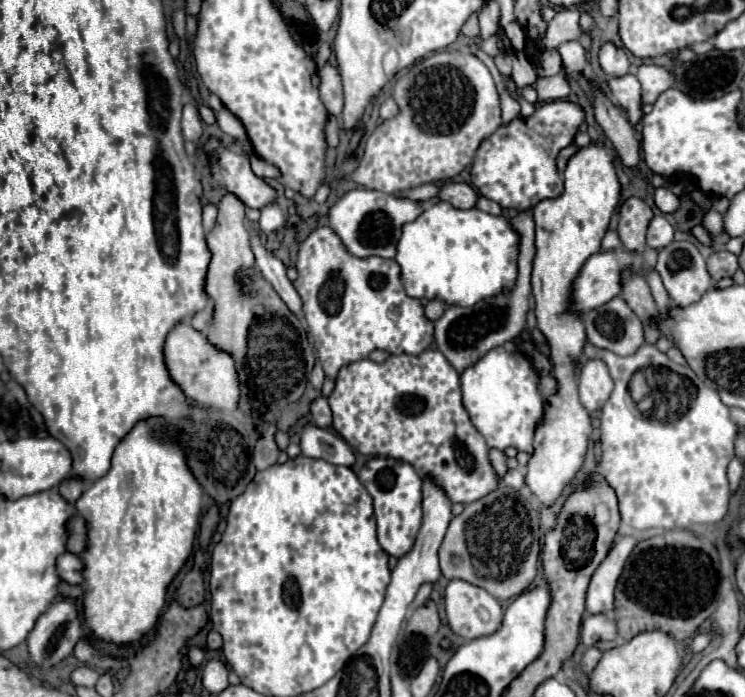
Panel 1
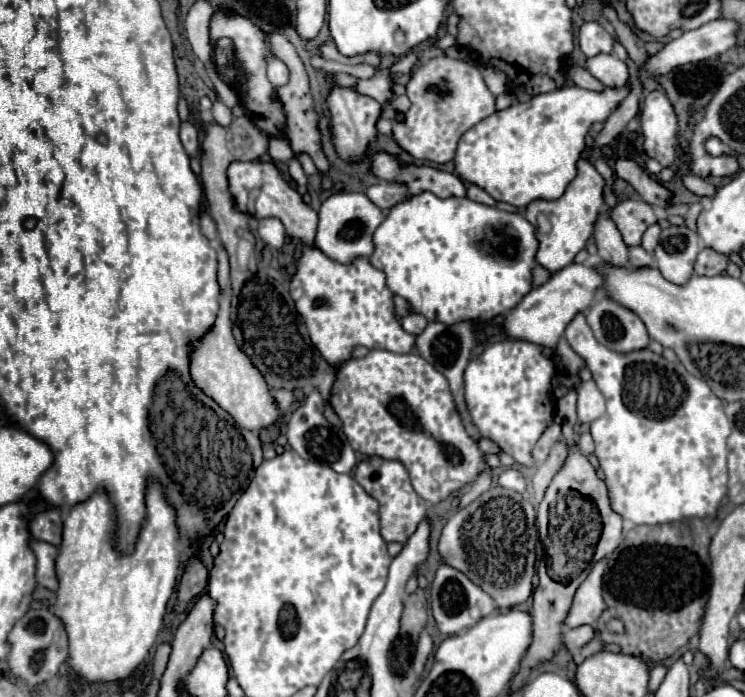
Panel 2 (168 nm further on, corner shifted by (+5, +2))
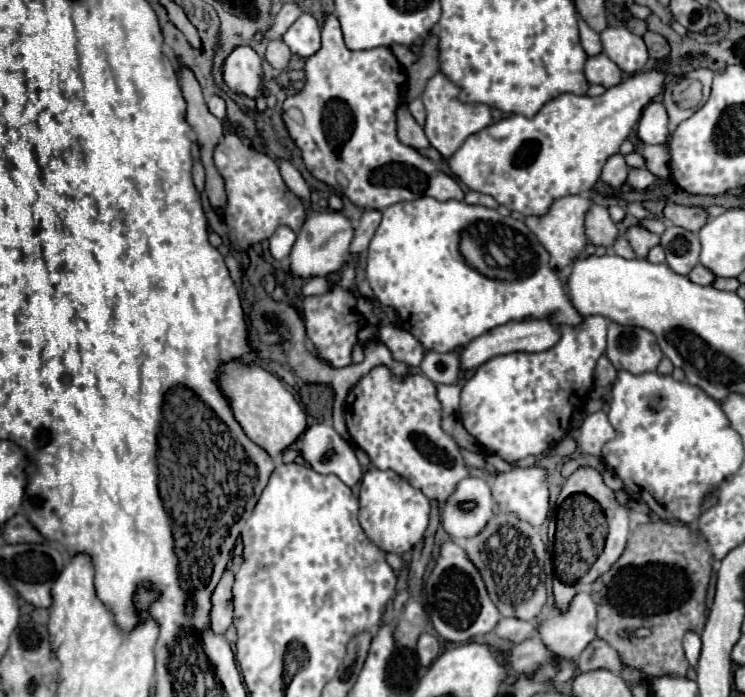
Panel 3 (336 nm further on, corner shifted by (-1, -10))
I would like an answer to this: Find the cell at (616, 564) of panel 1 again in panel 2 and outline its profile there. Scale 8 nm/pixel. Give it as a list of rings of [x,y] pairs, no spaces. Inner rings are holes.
[[[608,558],[596,562],[588,574],[588,578],[580,584],[580,588],[576,590],[572,608],[566,616],[566,626],[576,628],[582,624],[596,624],[596,620],[600,618],[600,614],[604,612],[606,604],[602,598],[602,578],[604,578],[604,564],[608,562]]]

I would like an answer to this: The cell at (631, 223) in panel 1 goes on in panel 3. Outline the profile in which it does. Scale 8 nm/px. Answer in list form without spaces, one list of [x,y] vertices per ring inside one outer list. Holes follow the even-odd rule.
[[[640,226],[628,228],[626,240],[630,242],[636,258],[646,258],[648,252],[650,252],[650,248],[654,248],[656,244],[660,244],[660,236],[658,234],[652,234],[652,232],[648,232],[646,228],[640,228]]]

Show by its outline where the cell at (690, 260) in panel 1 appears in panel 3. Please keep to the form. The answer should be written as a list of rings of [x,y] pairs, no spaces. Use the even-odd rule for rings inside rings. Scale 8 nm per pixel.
[[[668,226],[662,234],[660,240],[664,252],[666,252],[666,262],[668,266],[676,272],[686,276],[696,264],[700,256],[700,242],[698,234],[684,230],[680,226]]]

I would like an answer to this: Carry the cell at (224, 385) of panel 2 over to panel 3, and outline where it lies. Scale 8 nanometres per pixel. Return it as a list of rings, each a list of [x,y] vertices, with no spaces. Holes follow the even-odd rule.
[[[228,362],[220,368],[220,390],[232,404],[234,418],[240,422],[252,442],[264,448],[272,458],[280,458],[306,430],[306,412],[282,380],[260,366]]]

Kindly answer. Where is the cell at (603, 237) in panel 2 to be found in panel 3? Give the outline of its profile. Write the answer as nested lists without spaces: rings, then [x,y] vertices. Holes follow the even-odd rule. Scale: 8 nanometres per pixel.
[[[592,204],[590,210],[586,212],[584,230],[586,230],[588,240],[594,246],[610,248],[614,244],[614,240],[618,238],[618,228],[612,222],[612,218],[608,216],[608,210],[604,206],[598,206],[598,204]]]

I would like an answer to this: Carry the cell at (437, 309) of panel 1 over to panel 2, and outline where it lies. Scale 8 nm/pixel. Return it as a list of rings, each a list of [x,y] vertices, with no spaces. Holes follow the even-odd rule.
[[[418,312],[408,314],[408,316],[402,318],[400,322],[402,322],[402,328],[404,328],[406,332],[410,332],[410,334],[420,334],[420,332],[426,328],[426,324],[428,324],[428,320],[424,320],[424,316],[420,316]]]

